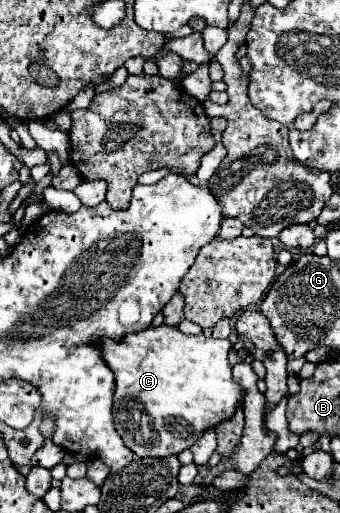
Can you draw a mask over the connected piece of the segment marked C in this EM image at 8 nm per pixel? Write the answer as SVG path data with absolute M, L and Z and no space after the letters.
M149 327L141 333L127 335L119 343L113 339L101 341L101 353L115 373L115 395L113 395L113 417L115 429L125 445L137 457L159 457L179 455L193 447L197 439L209 429L215 429L223 421L229 421L239 407L243 407L245 389L233 381L227 353L231 349L229 339L211 339L205 335L183 335L177 327Z

